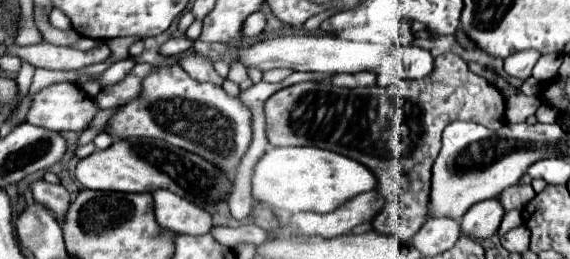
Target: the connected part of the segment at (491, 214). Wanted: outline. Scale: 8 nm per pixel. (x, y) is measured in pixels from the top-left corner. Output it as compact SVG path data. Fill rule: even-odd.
M489 198L487 202L477 202L463 216L461 230L465 230L467 236L477 238L477 240L489 238L489 236L497 234L503 214L505 214L503 204L497 198Z

